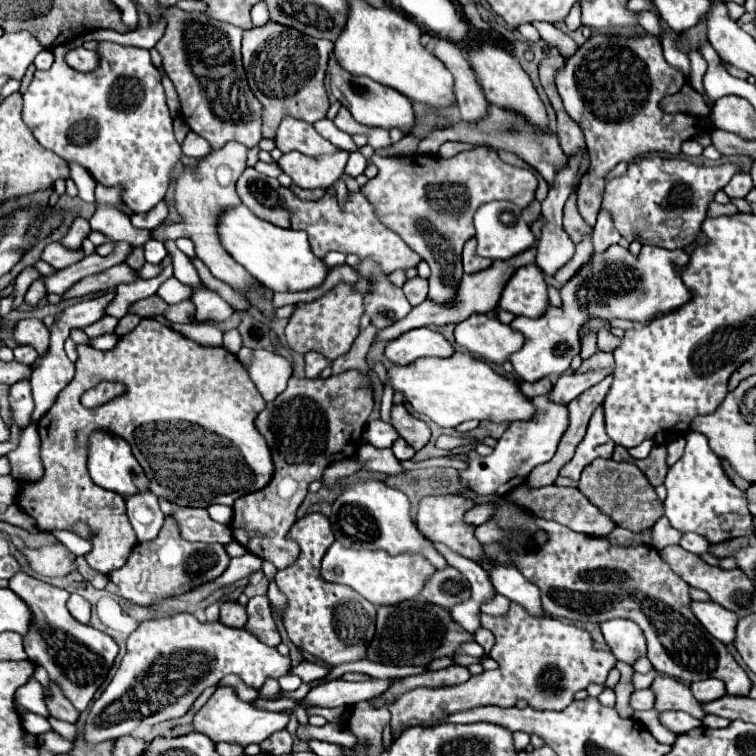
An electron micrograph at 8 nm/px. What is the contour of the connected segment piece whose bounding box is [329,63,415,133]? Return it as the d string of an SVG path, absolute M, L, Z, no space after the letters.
M335 63L331 67L331 93L337 101L341 101L341 105L345 105L349 109L349 113L367 127L383 127L383 129L399 129L403 133L409 133L413 129L415 123L415 113L413 107L409 103L409 99L405 95L401 95L399 91L395 91L393 87L381 85L377 81L373 81L371 77L365 75L353 75L349 71L345 71L339 63Z

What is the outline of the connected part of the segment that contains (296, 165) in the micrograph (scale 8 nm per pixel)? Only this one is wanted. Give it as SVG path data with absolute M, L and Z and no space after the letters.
M289 151L279 159L279 167L287 173L295 185L303 189L331 187L345 169L351 151L335 151L335 155L319 155L309 157L297 151Z

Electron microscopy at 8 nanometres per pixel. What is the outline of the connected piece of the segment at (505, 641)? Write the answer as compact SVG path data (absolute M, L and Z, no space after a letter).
M511 603L509 611L501 617L479 613L479 621L481 627L489 629L495 635L495 645L489 655L499 663L499 669L483 671L463 685L419 687L403 693L393 703L387 703L393 731L397 731L409 719L443 719L449 713L483 705L513 707L519 699L525 699L535 709L563 711L573 701L575 693L587 689L589 683L603 685L609 671L617 663L611 651L597 651L593 647L589 631L563 623L549 615L531 615L519 603Z

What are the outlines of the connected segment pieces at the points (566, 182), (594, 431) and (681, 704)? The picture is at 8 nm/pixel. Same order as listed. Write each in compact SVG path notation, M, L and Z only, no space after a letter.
M569 157L569 165L565 167L565 171L559 171L557 173L557 183L549 189L549 195L547 199L541 203L543 205L543 227L541 227L541 235L537 239L537 267L549 275L549 277L555 277L555 273L567 263L571 261L573 253L575 253L575 245L573 241L569 239L569 235L565 235L563 231L563 205L565 201L569 199L569 191L573 191L573 179L577 177L577 159Z
M597 407L591 421L589 421L589 429L587 429L583 443L577 447L575 457L561 469L561 477L569 477L569 479L577 481L581 477L581 471L587 465L591 465L591 461L595 461L597 457L611 459L613 449L615 449L615 443L605 431L603 407Z
M657 677L653 681L651 689L657 695L657 703L655 703L657 711L685 711L685 713L693 715L695 719L703 719L707 715L703 711L701 703L697 703L697 699L693 699L689 685L677 681L677 679Z

